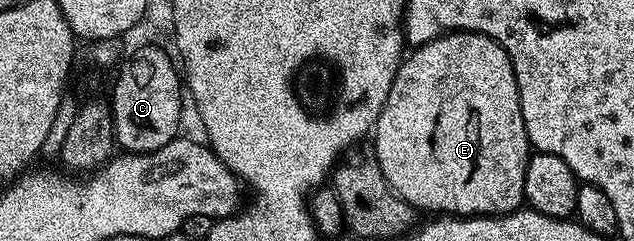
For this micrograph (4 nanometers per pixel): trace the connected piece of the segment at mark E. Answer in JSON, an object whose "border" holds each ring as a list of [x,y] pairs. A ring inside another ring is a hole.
{"border":[[[447,31],[441,37],[411,48],[408,56],[398,66],[396,79],[392,79],[392,91],[388,91],[388,99],[380,111],[378,122],[374,124],[373,137],[372,157],[380,167],[382,178],[389,183],[392,193],[413,205],[415,210],[435,209],[435,214],[455,217],[498,217],[501,213],[514,213],[517,209],[523,208],[526,199],[524,175],[532,156],[532,146],[524,127],[524,115],[520,111],[516,75],[504,47],[500,47],[493,39],[485,37],[482,33]]]}

